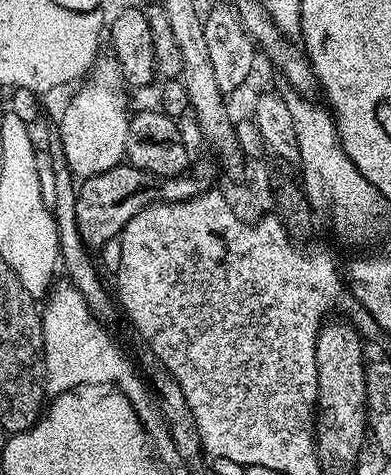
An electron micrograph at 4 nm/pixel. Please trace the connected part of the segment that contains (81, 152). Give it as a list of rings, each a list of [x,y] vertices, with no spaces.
[[[98,57],[78,88],[63,110],[58,141],[65,150],[66,164],[71,172],[84,180],[111,170],[124,161],[130,117],[123,92],[125,88],[114,59]]]

